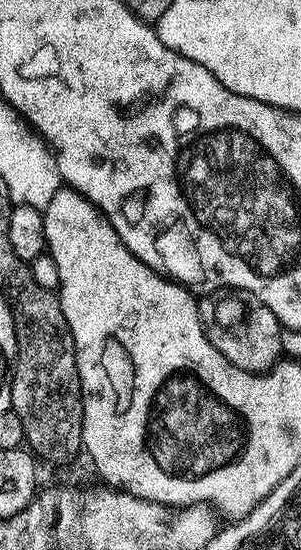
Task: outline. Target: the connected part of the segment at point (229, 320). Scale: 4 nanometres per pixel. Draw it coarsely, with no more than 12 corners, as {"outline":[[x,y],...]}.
{"outline":[[230,288],[198,304],[202,331],[236,368],[283,357],[284,327],[259,298]]}

